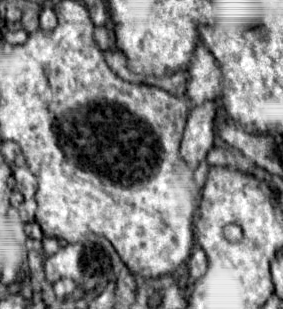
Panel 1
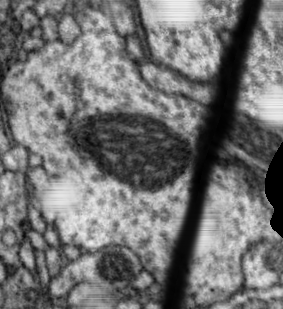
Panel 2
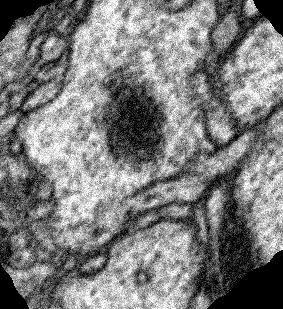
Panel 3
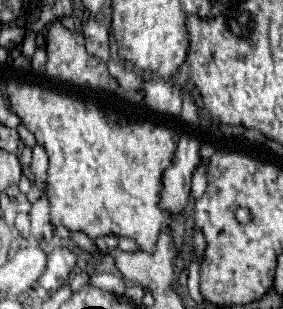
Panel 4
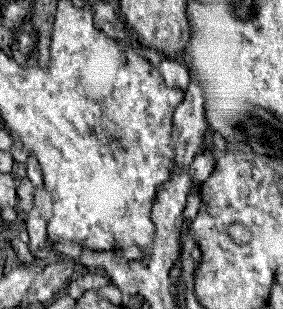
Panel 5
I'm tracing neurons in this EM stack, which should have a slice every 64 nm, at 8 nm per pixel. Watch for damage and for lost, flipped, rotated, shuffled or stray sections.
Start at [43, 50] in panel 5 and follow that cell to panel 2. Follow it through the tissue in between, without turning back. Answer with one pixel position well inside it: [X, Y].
[70, 30]

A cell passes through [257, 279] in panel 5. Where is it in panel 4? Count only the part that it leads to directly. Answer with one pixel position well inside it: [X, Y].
[238, 267]

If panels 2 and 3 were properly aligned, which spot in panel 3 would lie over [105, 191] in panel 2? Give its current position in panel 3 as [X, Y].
[82, 129]

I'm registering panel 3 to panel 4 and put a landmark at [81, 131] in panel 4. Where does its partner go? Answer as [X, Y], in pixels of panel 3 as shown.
[98, 103]

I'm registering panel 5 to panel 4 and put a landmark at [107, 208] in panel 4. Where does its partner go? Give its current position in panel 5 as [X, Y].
[103, 223]

